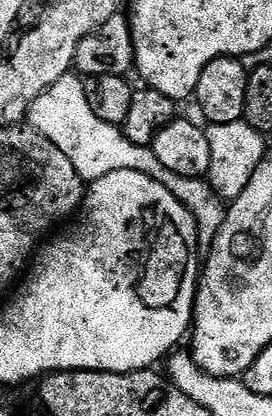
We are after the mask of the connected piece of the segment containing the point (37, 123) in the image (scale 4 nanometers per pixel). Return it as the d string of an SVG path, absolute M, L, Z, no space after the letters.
M67 74L54 83L30 107L27 121L42 136L64 151L84 182L99 180L118 170L136 170L160 182L165 189L175 194L177 200L194 216L197 222L199 253L205 256L211 252L216 234L219 233L226 218L227 207L222 198L215 194L214 188L205 179L184 178L182 175L172 173L172 170L167 170L161 165L153 147L136 146L135 143L129 142L117 125L98 118L88 103L85 83L79 75Z

